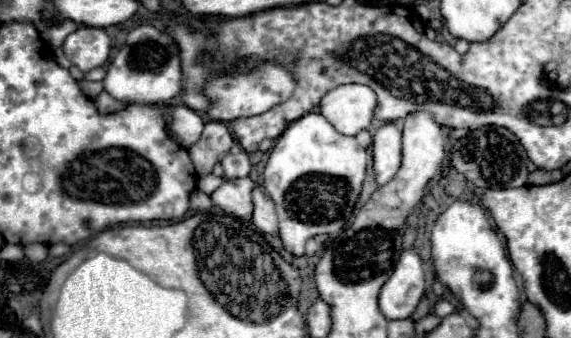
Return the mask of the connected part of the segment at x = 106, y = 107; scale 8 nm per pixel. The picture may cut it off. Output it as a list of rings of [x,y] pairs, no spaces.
[[[101,91],[101,93],[97,95],[95,105],[97,105],[97,109],[99,109],[101,113],[117,113],[117,111],[121,111],[121,109],[127,107],[127,103],[111,97],[107,91]]]

